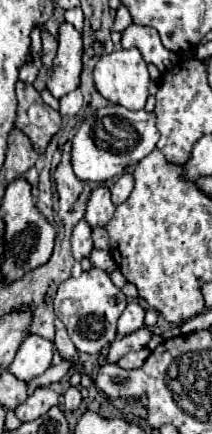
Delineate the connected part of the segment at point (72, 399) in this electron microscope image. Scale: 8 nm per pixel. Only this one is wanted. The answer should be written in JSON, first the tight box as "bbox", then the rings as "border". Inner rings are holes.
{"bbox":[63,387,81,411],"border":[[[69,387],[63,395],[63,409],[65,411],[77,411],[81,405],[81,393],[75,387]]]}

